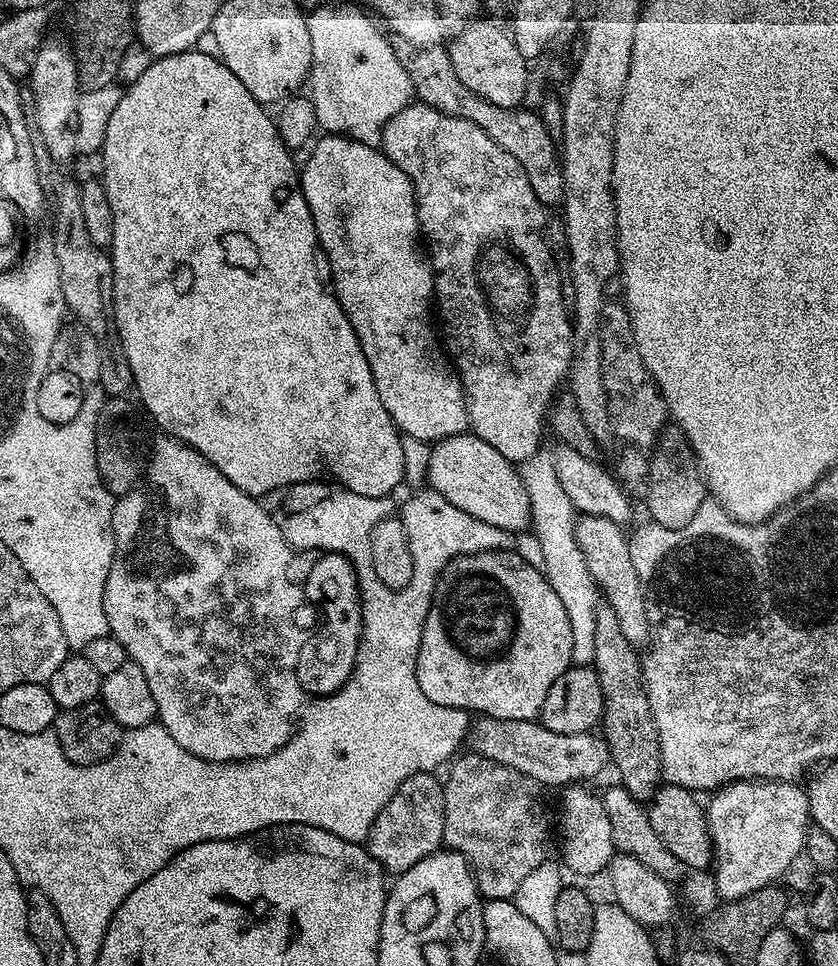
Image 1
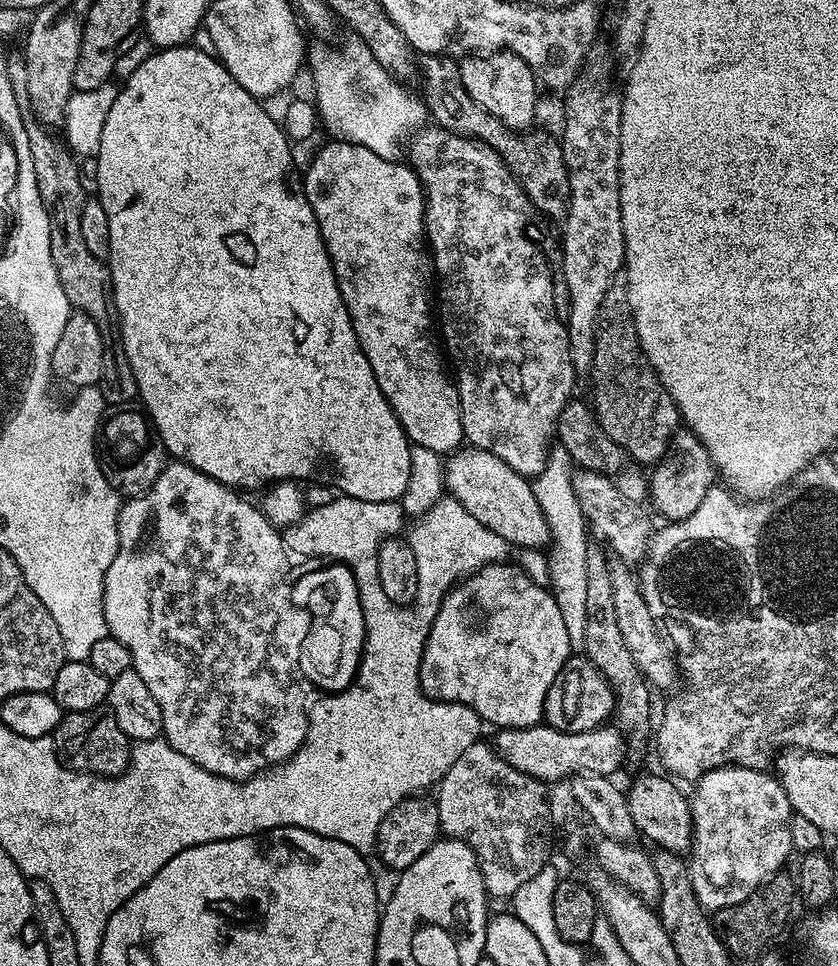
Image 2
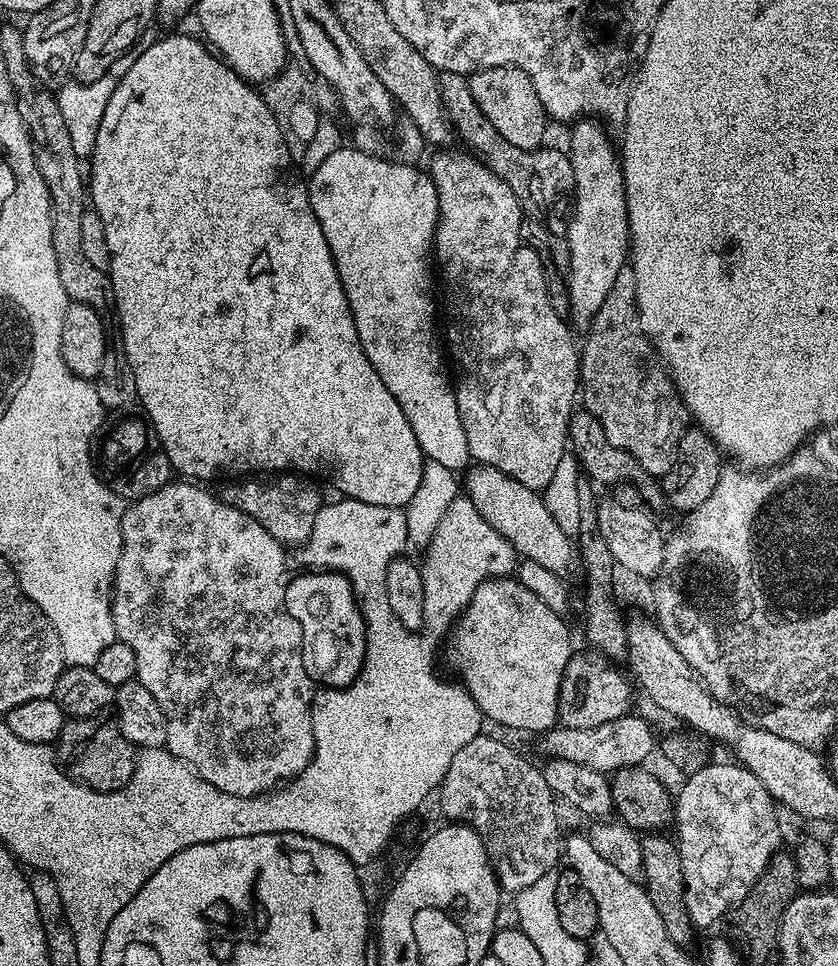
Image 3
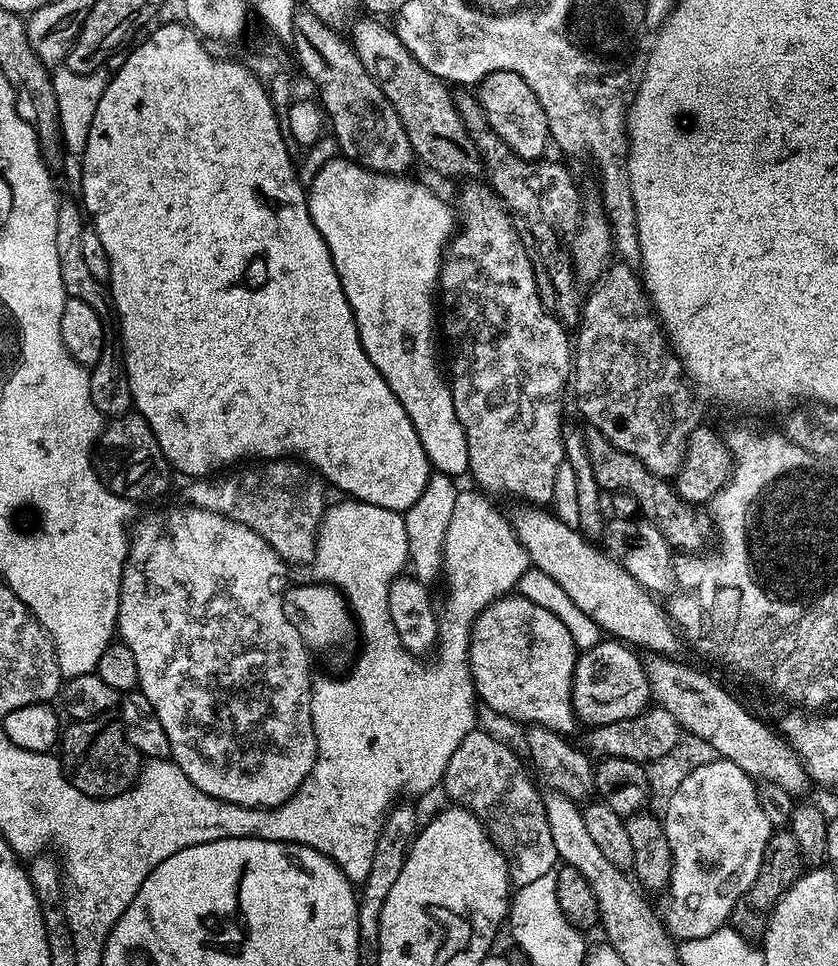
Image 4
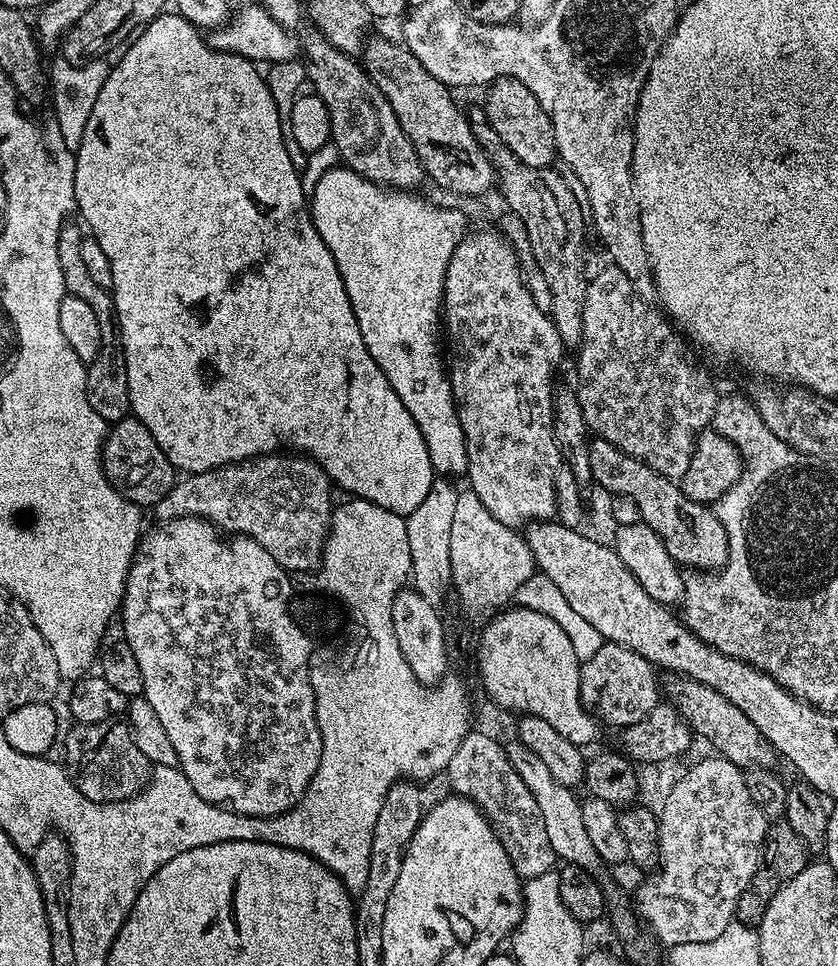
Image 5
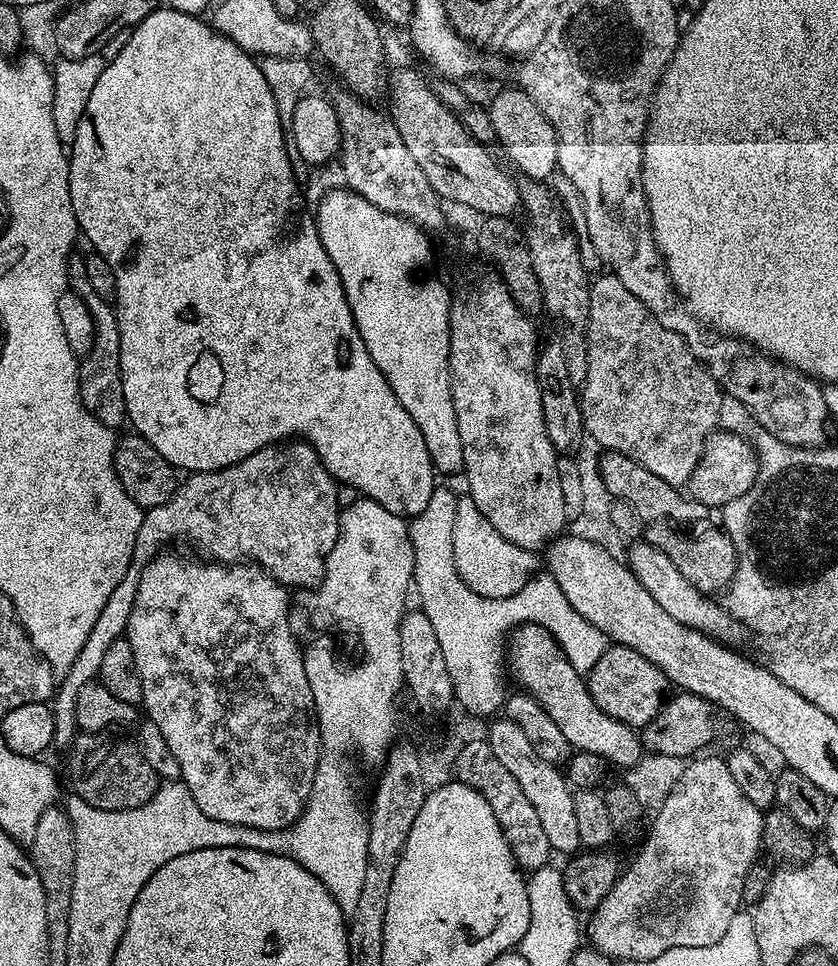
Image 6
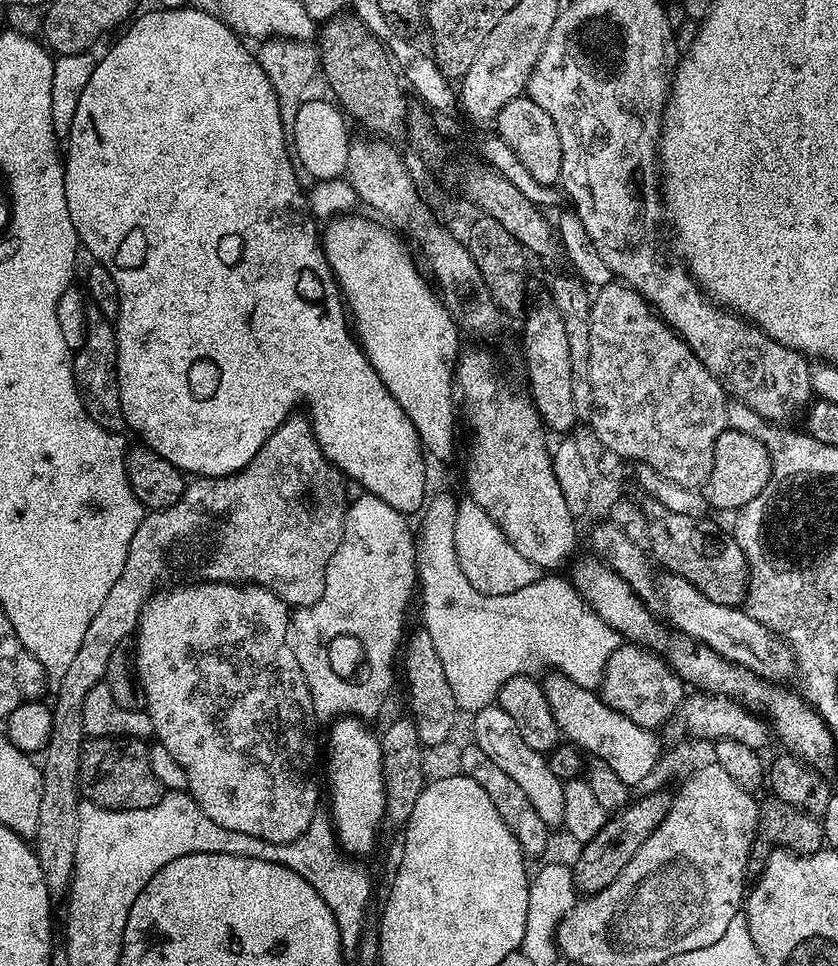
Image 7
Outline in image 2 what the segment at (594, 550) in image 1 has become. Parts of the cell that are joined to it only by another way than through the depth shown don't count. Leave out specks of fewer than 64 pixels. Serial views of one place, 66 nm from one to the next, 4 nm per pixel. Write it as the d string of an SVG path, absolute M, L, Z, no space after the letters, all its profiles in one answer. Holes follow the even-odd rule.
M620 562L612 568L612 585L614 586L614 606L618 617L618 627L621 630L622 638L630 649L631 656L638 670L642 670L645 680L653 689L672 688L678 684L677 662L672 655L669 655L667 646L654 624L653 615L650 614L646 600L640 592L640 581L634 575L629 565Z

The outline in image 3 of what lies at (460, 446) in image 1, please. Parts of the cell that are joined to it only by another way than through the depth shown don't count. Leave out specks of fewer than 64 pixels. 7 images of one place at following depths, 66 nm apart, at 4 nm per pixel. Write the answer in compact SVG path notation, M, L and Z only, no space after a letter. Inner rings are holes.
M489 464L469 467L466 475L468 477L463 477L462 484L468 499L474 502L474 506L478 506L482 518L486 518L486 522L490 522L490 526L494 526L494 530L498 530L498 534L502 534L506 542L510 542L517 557L539 562L546 566L546 570L567 573L572 560L574 564L578 556L573 537L562 532L562 527L558 526L547 510L544 497L537 489L522 486L522 482L510 478L508 474L502 474L502 470Z

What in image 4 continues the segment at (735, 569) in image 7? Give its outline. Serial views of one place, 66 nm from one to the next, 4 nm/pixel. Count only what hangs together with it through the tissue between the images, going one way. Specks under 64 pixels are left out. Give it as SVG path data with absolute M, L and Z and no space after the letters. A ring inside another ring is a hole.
M585 427L583 433L586 450L590 454L590 466L594 466L594 478L601 490L608 494L625 492L635 498L643 519L660 531L669 548L685 554L695 553L705 547L703 544L707 542L708 535L711 537L714 532L714 525L707 511L695 504L687 504L665 477L646 470L646 466L642 466L638 458L626 454L626 450L618 450L618 446L614 446L614 442L610 442L610 438L606 438L606 434L602 434L597 428Z

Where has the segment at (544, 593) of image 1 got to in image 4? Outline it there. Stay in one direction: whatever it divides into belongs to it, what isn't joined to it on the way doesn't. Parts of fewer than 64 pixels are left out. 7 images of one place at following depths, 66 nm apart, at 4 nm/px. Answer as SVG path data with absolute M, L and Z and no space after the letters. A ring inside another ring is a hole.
M509 594L501 596L492 601L488 607L484 608L476 621L472 623L472 635L468 642L468 664L472 667L472 681L476 683L476 695L492 712L497 712L500 716L505 716L508 720L521 720L524 726L535 726L537 728L548 728L551 732L559 732L561 734L572 734L575 728L578 728L576 713L572 710L572 675L574 674L574 666L578 649L574 638L570 638L570 630L566 630L566 626L562 626L562 622L558 622L558 618L554 618L554 614L550 614L548 608L538 606L534 602L530 602L530 598L519 594Z

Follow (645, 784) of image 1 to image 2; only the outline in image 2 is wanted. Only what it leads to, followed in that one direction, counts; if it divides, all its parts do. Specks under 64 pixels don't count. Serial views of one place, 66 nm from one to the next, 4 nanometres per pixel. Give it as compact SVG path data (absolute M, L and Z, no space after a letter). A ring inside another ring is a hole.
M589 547L586 554L587 593L586 593L586 638L583 655L608 680L612 693L616 699L614 713L615 727L619 728L626 737L626 748L629 753L640 756L644 747L650 744L650 728L648 732L648 719L652 716L653 689L645 680L642 670L634 663L634 657L622 638L618 627L618 617L614 606L614 586L612 585L612 568L604 557L603 547Z

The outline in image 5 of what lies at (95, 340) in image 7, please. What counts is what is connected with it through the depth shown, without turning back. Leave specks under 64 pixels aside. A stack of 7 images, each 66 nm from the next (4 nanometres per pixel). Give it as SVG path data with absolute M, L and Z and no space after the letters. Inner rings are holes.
M66 222L58 236L58 263L62 265L62 282L64 291L69 296L82 298L88 303L102 330L102 350L96 360L87 365L88 370L88 401L94 406L96 413L106 422L115 422L124 419L130 412L130 390L126 378L126 366L122 363L122 349L118 343L118 325L116 323L116 304L112 300L111 291L98 282L88 273L82 259L82 238L85 233L78 225Z

